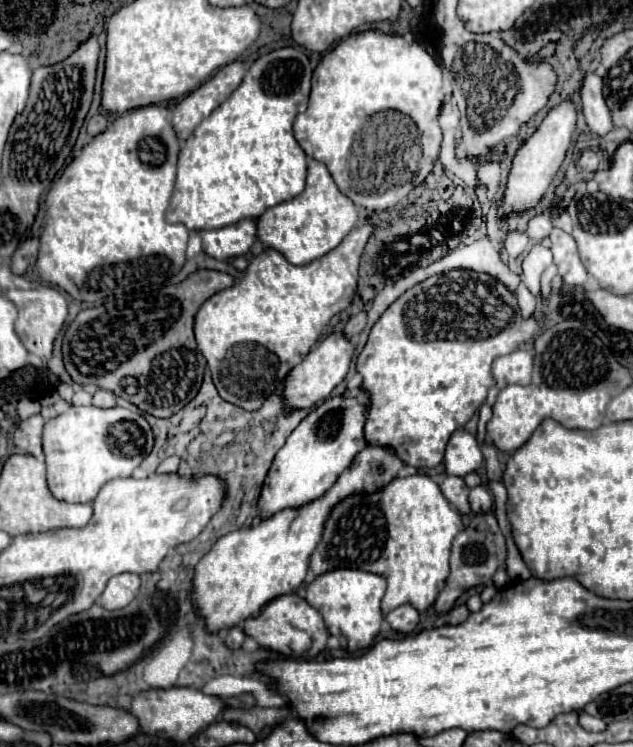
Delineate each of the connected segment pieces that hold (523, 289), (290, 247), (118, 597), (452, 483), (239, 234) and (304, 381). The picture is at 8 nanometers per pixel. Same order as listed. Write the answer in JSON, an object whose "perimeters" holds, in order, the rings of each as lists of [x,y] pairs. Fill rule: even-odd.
{"perimeters":[[[[523,282],[517,286],[517,298],[519,298],[521,312],[523,312],[525,316],[529,316],[529,314],[535,312],[535,308],[537,308],[537,300],[533,298],[533,294],[527,290],[527,286],[525,286]]],[[[309,158],[305,190],[293,200],[265,210],[257,218],[257,240],[265,248],[281,252],[291,264],[305,266],[331,252],[335,246],[339,246],[355,224],[357,224],[355,204],[337,190],[325,164]]],[[[119,574],[107,582],[105,592],[101,594],[101,606],[105,610],[125,608],[139,592],[139,576],[137,574]]],[[[447,476],[447,480],[441,484],[441,490],[443,490],[445,498],[457,508],[459,514],[463,514],[463,516],[469,516],[469,514],[471,514],[471,506],[469,506],[469,488],[465,486],[463,478]]],[[[247,218],[237,224],[217,228],[217,230],[201,230],[203,252],[215,260],[229,260],[249,252],[255,242],[255,220]]],[[[331,332],[325,340],[321,340],[317,346],[313,346],[313,350],[305,356],[305,360],[301,364],[297,364],[287,380],[285,380],[285,390],[283,390],[283,400],[287,406],[293,408],[309,408],[319,400],[329,398],[331,390],[343,382],[343,378],[349,372],[349,366],[353,362],[353,354],[355,354],[355,346],[353,342],[343,334],[343,332]]]]}

